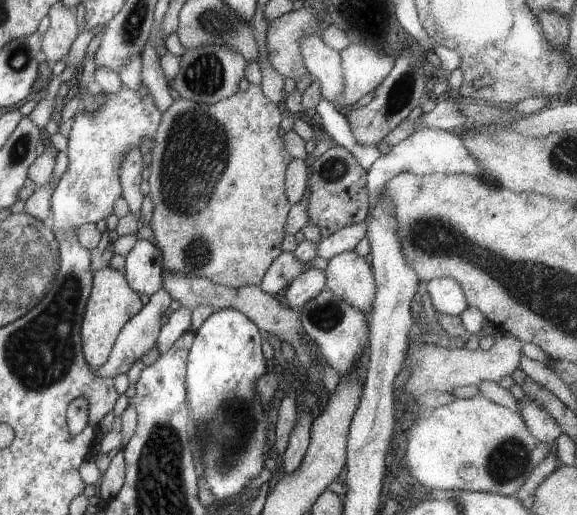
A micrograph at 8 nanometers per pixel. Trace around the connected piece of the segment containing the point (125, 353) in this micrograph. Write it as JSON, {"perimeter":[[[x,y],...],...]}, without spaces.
{"perimeter":[[[159,288],[157,292],[153,292],[149,296],[149,302],[145,306],[142,306],[141,310],[119,330],[119,334],[115,338],[115,343],[109,352],[109,356],[107,356],[107,361],[103,362],[103,365],[99,366],[99,369],[93,370],[95,376],[113,378],[119,374],[127,373],[131,366],[133,366],[135,360],[140,360],[145,352],[151,350],[156,345],[157,336],[162,326],[159,318],[164,316],[164,312],[169,307],[171,300],[171,296],[167,294],[167,290],[163,288]]]}

